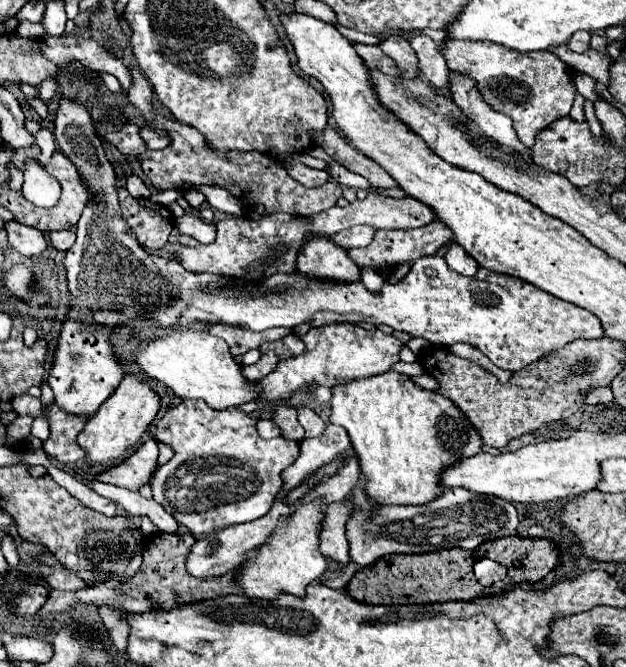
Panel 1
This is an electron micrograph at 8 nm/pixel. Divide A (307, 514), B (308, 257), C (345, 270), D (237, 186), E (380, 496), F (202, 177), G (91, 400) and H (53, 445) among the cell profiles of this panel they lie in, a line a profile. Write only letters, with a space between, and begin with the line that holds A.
A
B C
D F
E
G
H

